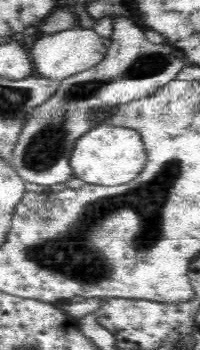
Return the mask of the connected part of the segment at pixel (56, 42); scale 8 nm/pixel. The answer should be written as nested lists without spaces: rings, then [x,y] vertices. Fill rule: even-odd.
[[[81,26],[72,27],[62,32],[45,34],[29,49],[33,67],[40,76],[51,80],[64,80],[68,76],[80,74],[91,69],[104,60],[108,47],[104,45],[102,37],[93,28],[84,29]]]

